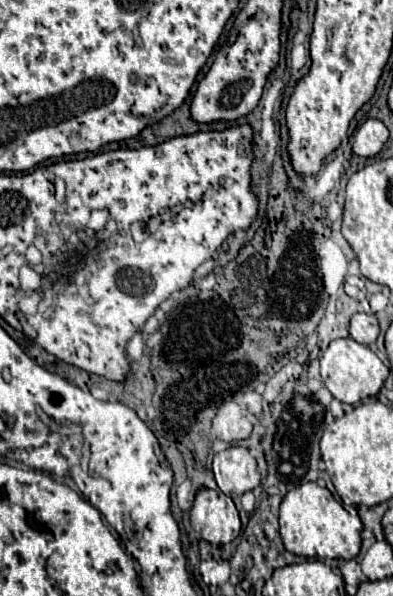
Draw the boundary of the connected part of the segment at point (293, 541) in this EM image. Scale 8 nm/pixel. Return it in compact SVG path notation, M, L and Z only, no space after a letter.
M306 482L290 490L280 504L280 536L288 552L304 558L338 558L348 560L360 552L360 534L362 522L358 516L352 516L336 502L326 486L316 482Z

